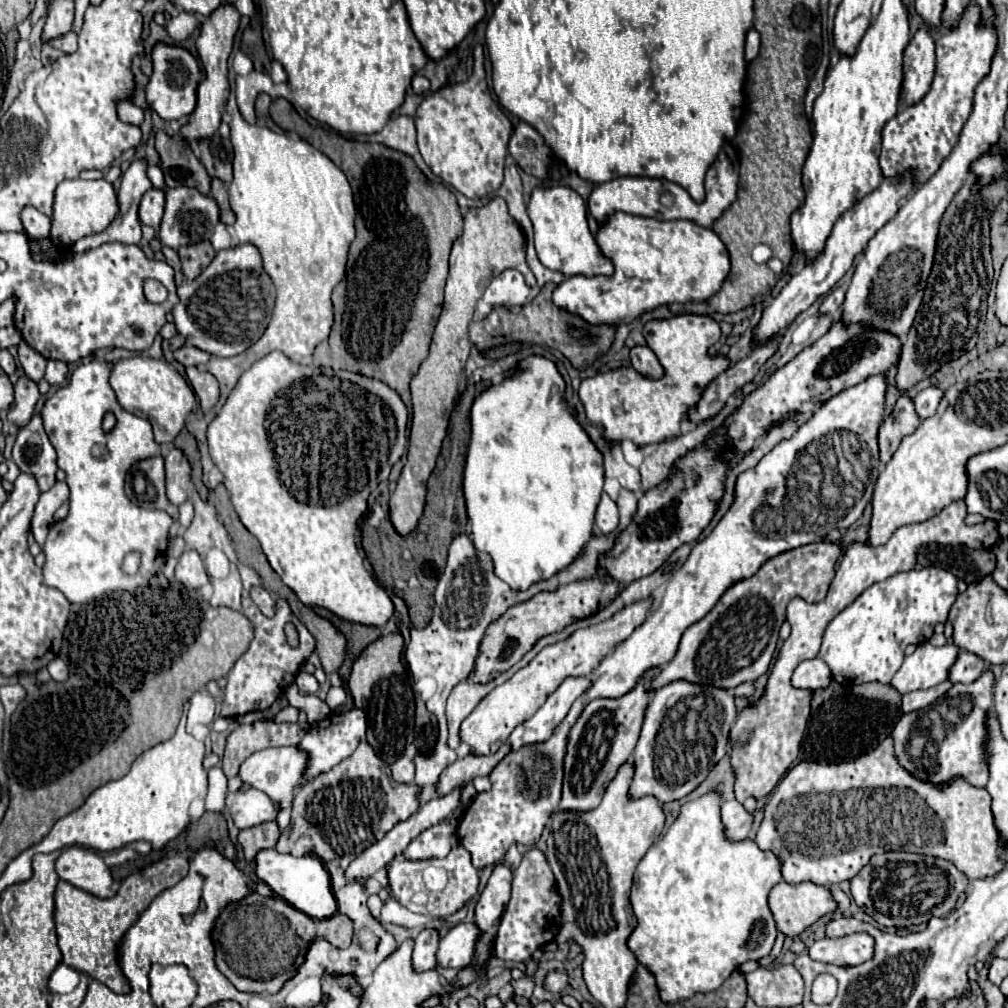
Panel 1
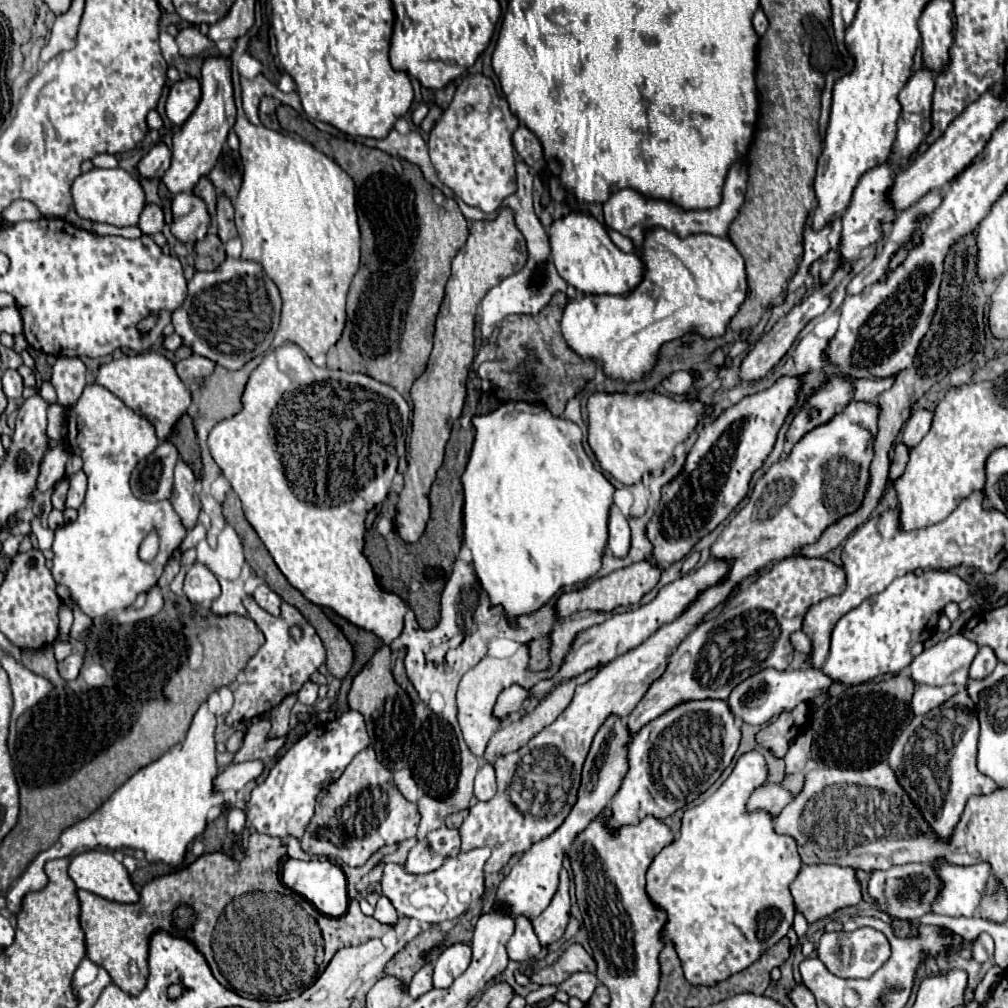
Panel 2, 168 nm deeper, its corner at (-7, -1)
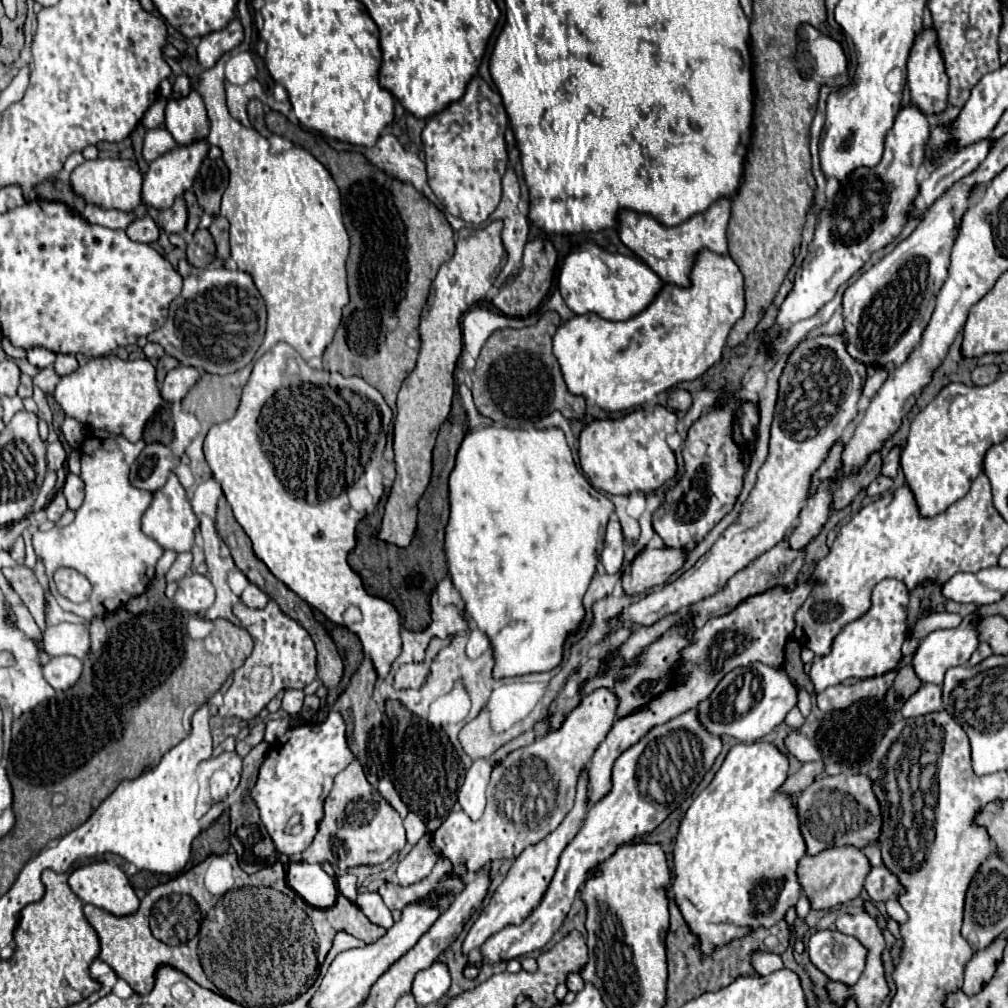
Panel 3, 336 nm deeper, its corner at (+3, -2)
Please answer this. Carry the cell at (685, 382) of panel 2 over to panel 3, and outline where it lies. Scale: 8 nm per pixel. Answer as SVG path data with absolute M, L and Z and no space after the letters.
M676 389L676 391L670 391L670 397L668 397L668 407L672 411L688 411L692 407L692 395L684 389Z

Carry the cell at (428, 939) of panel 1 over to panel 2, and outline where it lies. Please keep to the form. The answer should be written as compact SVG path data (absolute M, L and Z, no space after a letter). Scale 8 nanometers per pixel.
M426 962L422 964L422 968L418 968L410 980L410 988L408 988L408 994L412 998L418 998L422 994L426 994L428 990L432 990L432 962Z

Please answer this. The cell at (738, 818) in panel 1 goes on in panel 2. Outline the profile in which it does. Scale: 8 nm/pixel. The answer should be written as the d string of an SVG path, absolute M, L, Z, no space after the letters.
M770 784L770 786L762 786L758 788L748 804L746 804L746 810L748 812L768 812L772 818L778 816L778 812L794 798L794 794L790 794L788 790L784 790L780 784Z

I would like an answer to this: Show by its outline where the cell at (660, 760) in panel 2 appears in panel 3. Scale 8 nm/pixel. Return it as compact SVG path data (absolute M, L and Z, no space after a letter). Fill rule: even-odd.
M690 709L688 713L682 713L664 725L658 725L652 729L652 733L648 733L648 737L644 737L644 741L638 741L632 745L632 749L626 749L616 759L612 769L612 789L608 797L590 807L580 831L560 855L558 869L538 907L532 909L520 925L506 925L502 931L488 937L480 947L480 961L506 963L542 949L562 927L562 921L568 915L580 885L592 875L592 871L618 847L654 831L678 805L682 805L698 787L720 751L720 737L712 737L712 733L708 733L700 721L696 721L696 709ZM654 785L660 787L658 793L662 797L654 797L654 791L650 791Z

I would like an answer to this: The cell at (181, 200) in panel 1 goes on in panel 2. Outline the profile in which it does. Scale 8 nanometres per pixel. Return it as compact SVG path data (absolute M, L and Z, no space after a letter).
M180 192L172 198L172 234L186 246L202 240L210 228L210 214L202 198Z

